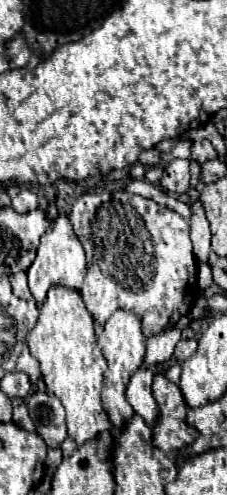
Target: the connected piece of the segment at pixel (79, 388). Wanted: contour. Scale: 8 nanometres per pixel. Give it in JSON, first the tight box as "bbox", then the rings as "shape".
{"bbox":[28,287,108,443],"shape":[[[50,287],[44,303],[40,305],[40,317],[34,329],[28,333],[30,353],[38,359],[44,383],[50,393],[62,401],[66,409],[68,435],[78,443],[94,439],[108,429],[108,415],[102,409],[100,391],[106,371],[106,359],[96,343],[94,319],[84,307],[82,295],[68,287]]]}

